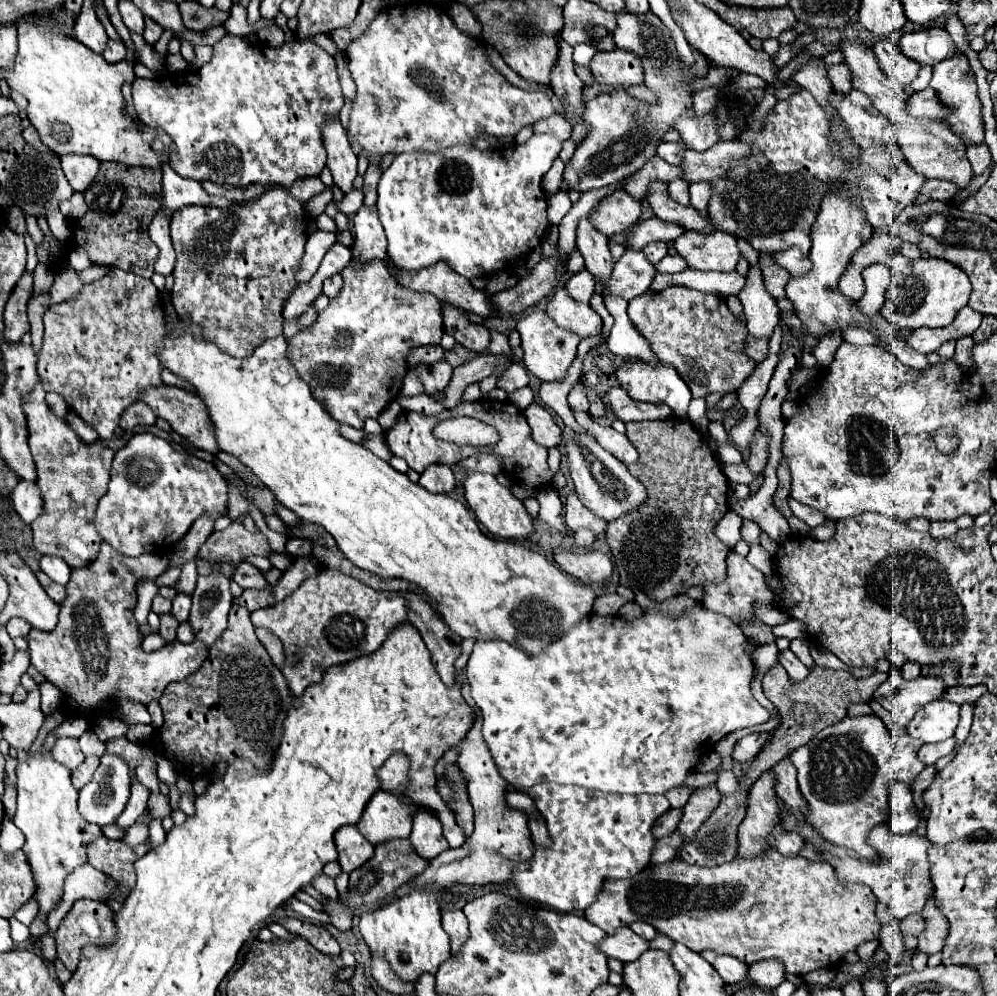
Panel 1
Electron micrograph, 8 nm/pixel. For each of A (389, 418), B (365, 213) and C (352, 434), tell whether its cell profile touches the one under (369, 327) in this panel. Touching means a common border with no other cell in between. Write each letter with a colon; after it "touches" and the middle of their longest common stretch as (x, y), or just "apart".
A: touches (386, 407)
B: touches (369, 259)
C: touches (351, 426)

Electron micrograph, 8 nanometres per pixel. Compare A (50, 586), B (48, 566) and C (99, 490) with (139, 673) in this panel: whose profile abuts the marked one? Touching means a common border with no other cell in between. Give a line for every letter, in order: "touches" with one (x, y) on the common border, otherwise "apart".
A: touches (66, 594)
B: touches (69, 578)
C: touches (90, 561)

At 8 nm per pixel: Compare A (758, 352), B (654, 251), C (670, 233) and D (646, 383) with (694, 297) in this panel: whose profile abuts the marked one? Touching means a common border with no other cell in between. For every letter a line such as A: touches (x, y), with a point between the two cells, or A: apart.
A: touches (744, 351)
B: apart
C: apart
D: touches (680, 377)

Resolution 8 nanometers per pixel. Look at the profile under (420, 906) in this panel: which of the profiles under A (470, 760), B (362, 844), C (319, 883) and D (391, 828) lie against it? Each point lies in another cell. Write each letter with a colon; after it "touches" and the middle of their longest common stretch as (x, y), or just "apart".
A: touches (423, 887)
B: apart
C: apart
D: apart

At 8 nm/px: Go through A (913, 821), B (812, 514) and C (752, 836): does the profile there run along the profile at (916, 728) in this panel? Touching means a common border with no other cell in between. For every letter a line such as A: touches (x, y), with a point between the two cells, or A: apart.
A: apart
B: apart
C: apart

